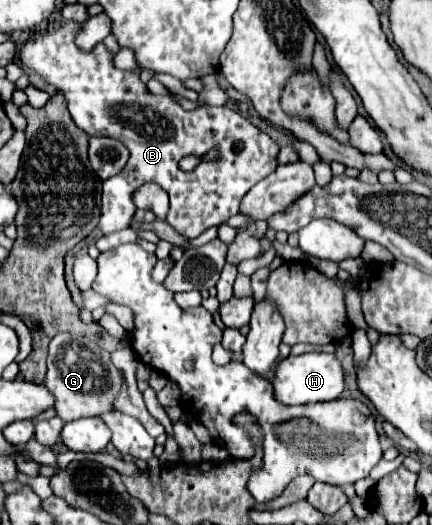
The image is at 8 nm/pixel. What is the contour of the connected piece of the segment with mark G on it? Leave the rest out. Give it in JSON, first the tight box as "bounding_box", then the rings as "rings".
{"bounding_box":[44,332,120,422],"rings":[[[62,332],[52,338],[48,352],[48,374],[44,386],[54,396],[54,410],[64,422],[78,420],[84,416],[100,416],[106,410],[114,408],[114,398],[120,390],[120,372],[112,366],[110,354],[86,342],[86,338]]]}

